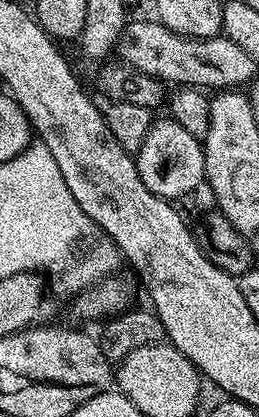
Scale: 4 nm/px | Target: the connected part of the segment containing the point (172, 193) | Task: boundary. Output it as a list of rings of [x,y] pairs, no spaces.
[[[170,117],[156,118],[152,122],[149,133],[145,133],[145,141],[141,141],[139,150],[133,155],[137,165],[137,173],[141,173],[141,181],[145,181],[145,189],[157,197],[168,201],[180,201],[190,191],[195,191],[204,182],[203,144],[186,129],[181,129],[177,121]]]

